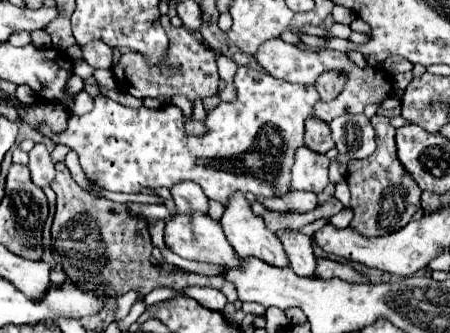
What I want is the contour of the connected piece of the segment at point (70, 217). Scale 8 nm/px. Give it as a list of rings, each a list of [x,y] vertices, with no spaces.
[[[63,162],[55,164],[55,170],[57,170],[57,176],[51,182],[51,188],[57,194],[57,212],[55,212],[53,226],[51,226],[53,260],[55,262],[61,260],[59,264],[65,270],[65,234],[87,234],[79,240],[71,238],[73,254],[89,256],[89,258],[107,258],[109,260],[109,264],[103,272],[65,272],[71,282],[87,286],[87,290],[103,288],[107,298],[117,298],[117,296],[121,296],[129,290],[135,290],[139,296],[145,296],[153,288],[159,288],[159,286],[167,286],[167,288],[173,288],[173,290],[183,290],[183,288],[189,288],[189,286],[211,286],[211,288],[221,290],[229,302],[237,300],[235,286],[229,284],[221,276],[211,276],[209,278],[209,276],[187,272],[183,268],[167,270],[163,264],[159,264],[159,266],[151,264],[153,244],[151,244],[151,236],[149,236],[149,230],[147,230],[145,222],[139,222],[139,220],[131,218],[123,204],[105,200],[105,198],[95,198],[93,194],[85,192],[73,180],[69,168]]]

